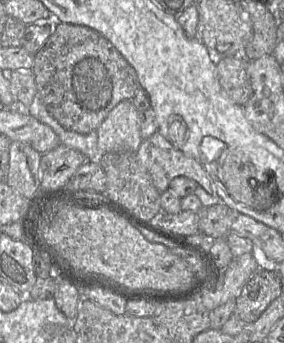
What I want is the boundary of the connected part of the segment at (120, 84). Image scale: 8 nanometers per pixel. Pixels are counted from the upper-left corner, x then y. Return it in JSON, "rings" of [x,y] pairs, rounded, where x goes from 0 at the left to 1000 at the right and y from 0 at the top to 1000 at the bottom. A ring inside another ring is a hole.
{"rings":[[[204,70],[123,160],[109,210],[169,327],[229,376],[282,391],[338,382],[419,297],[461,294],[493,257],[472,198],[401,131],[292,73]]]}

